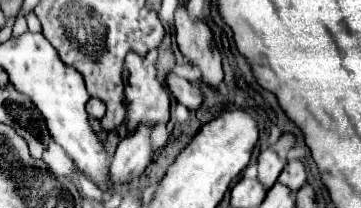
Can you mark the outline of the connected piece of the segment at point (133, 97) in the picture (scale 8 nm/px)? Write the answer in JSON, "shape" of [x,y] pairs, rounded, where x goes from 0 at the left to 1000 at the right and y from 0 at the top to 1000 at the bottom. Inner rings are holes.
{"shape":[[[366,250],[349,269],[343,308],[343,510],[355,644],[366,644],[388,596],[438,606],[471,577],[471,462],[432,365],[432,317],[410,308],[399,279],[377,279]]]}

